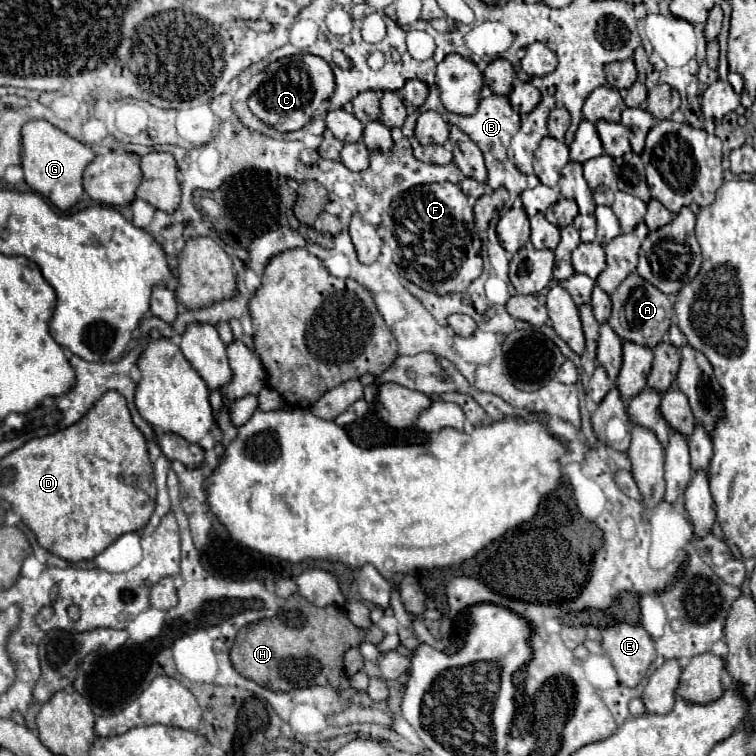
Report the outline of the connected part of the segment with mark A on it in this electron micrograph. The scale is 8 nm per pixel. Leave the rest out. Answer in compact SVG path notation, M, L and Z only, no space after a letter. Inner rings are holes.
M632 273L620 283L620 287L610 297L614 307L612 307L608 325L618 333L620 339L632 341L636 345L644 345L650 349L654 349L660 341L664 341L668 327L672 323L672 303L662 291L658 291L652 283L644 281L638 273Z

